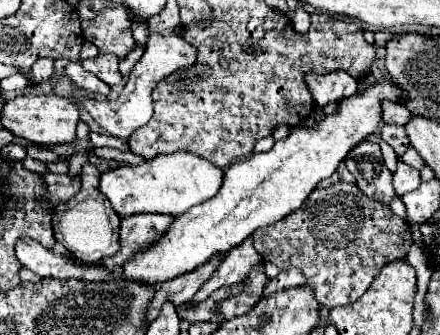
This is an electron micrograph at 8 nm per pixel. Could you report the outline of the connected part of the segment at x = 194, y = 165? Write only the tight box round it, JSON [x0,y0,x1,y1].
[98,154,222,218]

